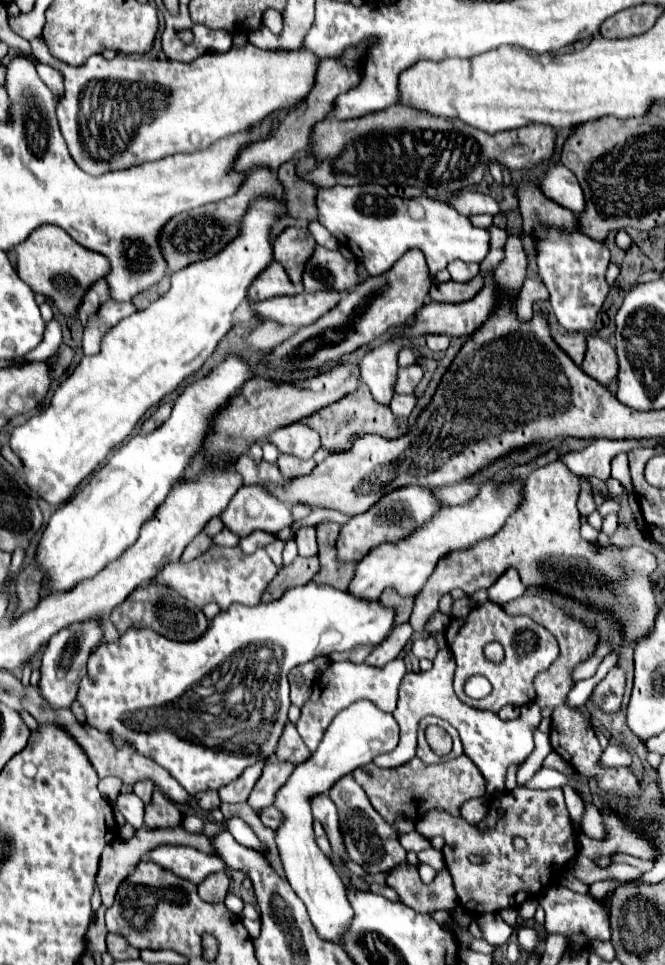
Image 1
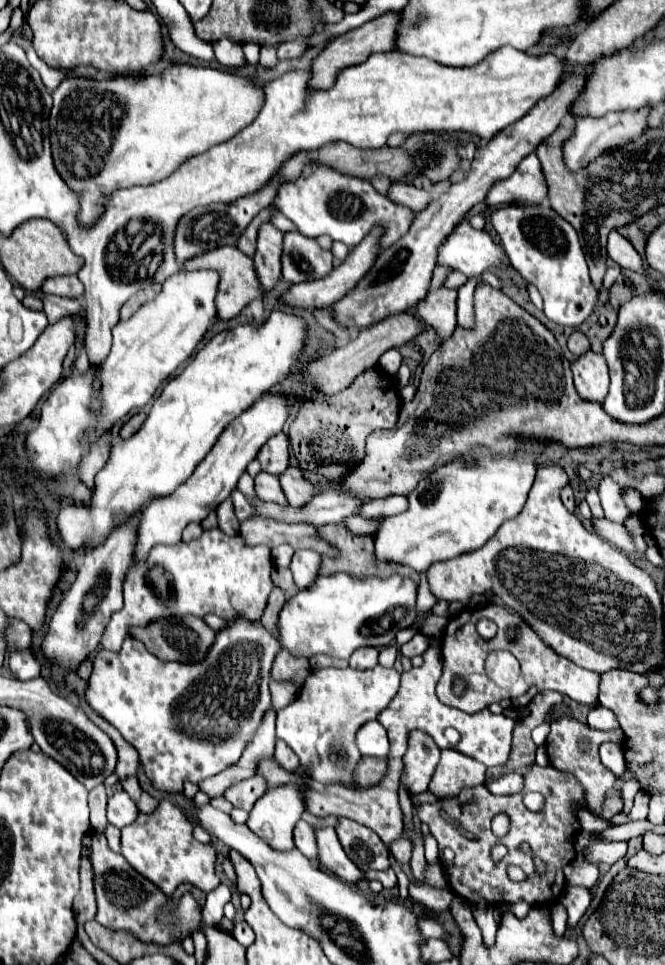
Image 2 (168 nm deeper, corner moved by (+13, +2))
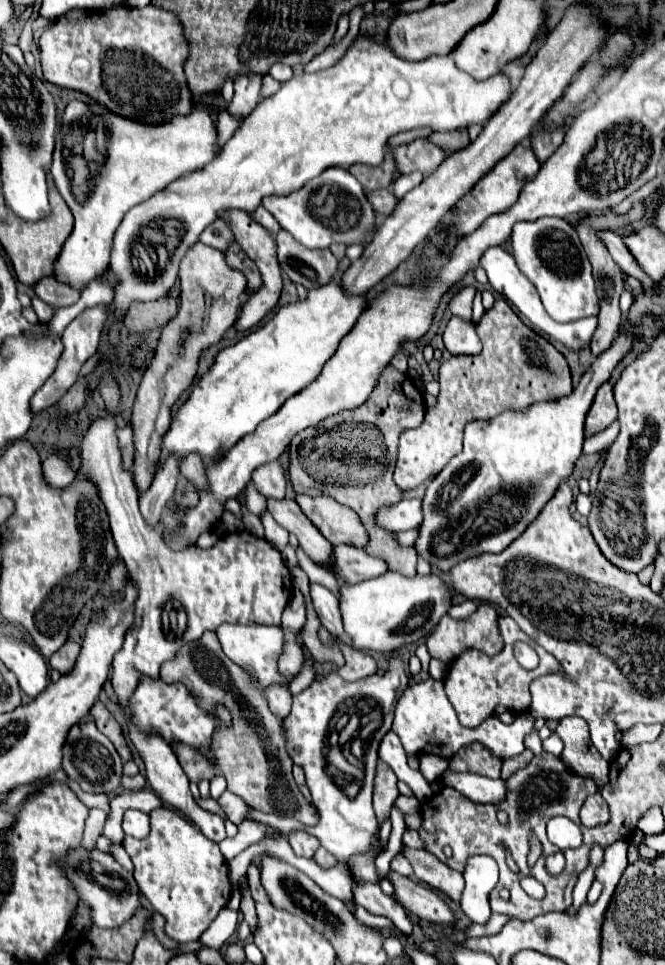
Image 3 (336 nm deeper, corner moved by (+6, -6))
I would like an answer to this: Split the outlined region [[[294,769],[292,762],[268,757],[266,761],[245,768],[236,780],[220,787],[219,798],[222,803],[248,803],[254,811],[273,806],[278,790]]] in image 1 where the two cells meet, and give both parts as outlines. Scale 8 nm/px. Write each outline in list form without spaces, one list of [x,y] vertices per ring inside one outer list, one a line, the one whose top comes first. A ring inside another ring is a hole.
[[[268,757],[263,766],[263,772],[254,784],[247,803],[254,811],[273,806],[276,794],[288,777],[292,775],[295,765],[286,760],[277,760],[276,757]]]
[[[261,761],[245,768],[236,780],[220,787],[217,791],[219,792],[221,802],[229,804],[247,803],[254,784],[256,784],[263,772],[264,764],[265,761]]]

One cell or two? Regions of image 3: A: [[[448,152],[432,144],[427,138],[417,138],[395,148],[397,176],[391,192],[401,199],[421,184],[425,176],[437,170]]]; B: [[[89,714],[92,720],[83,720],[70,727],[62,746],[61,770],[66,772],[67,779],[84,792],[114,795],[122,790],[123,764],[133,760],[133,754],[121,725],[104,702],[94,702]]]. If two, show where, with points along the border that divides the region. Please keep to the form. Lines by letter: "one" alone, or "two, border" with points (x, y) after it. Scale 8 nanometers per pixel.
A: two, border (398, 174), (417, 170), (424, 176)
B: two, border (92, 718), (95, 725), (109, 739), (123, 763)

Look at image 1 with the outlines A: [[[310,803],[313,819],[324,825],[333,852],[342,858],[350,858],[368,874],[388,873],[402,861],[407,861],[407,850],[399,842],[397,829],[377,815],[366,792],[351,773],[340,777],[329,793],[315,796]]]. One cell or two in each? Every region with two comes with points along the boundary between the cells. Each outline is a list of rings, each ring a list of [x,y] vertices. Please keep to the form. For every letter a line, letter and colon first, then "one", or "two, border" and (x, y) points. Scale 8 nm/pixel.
A: two, border (329, 793), (328, 796), (337, 811), (339, 832), (342, 837), (346, 857)

